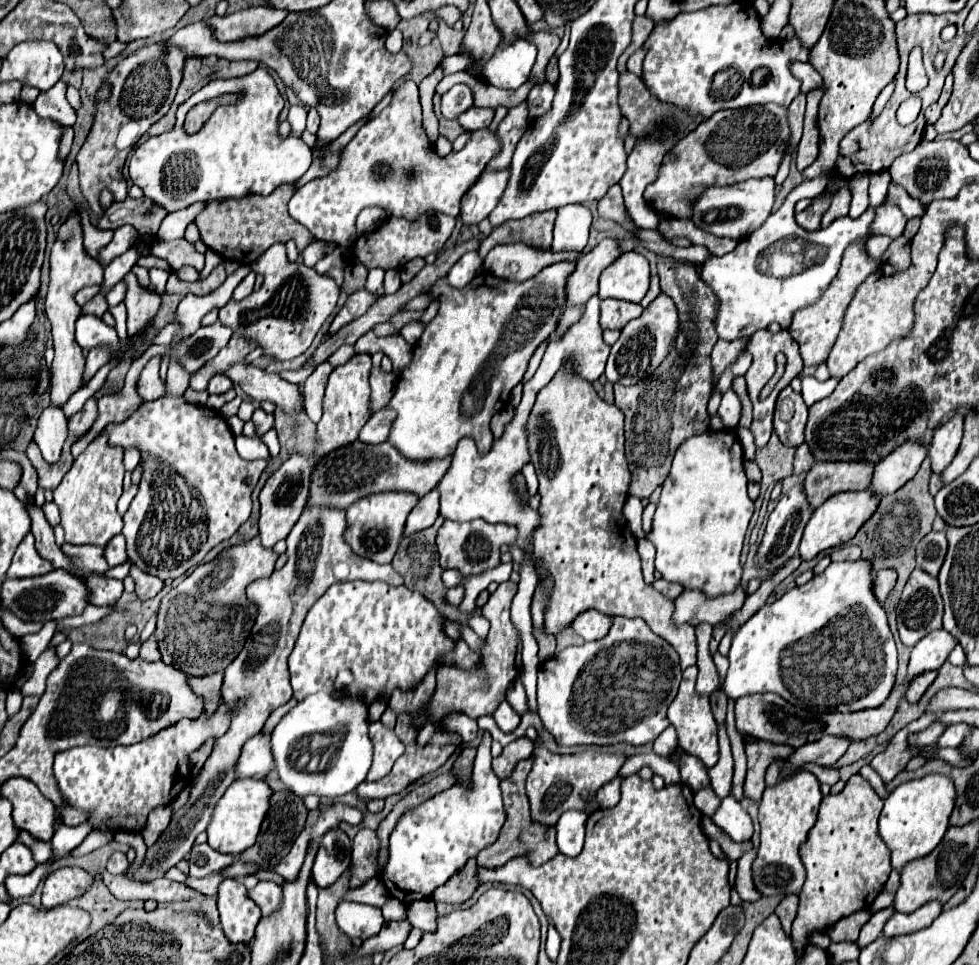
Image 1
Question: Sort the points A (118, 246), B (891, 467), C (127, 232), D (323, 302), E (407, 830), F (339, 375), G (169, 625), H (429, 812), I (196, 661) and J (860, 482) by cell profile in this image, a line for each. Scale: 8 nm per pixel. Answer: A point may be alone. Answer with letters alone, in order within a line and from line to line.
A C
B
D
E H
F
G I
J

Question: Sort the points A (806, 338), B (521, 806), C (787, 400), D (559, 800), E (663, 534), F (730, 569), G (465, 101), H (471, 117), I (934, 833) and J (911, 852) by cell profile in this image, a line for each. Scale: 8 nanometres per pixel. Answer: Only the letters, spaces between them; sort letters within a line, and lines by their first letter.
A
B
C
D
E F
G
H
I J

